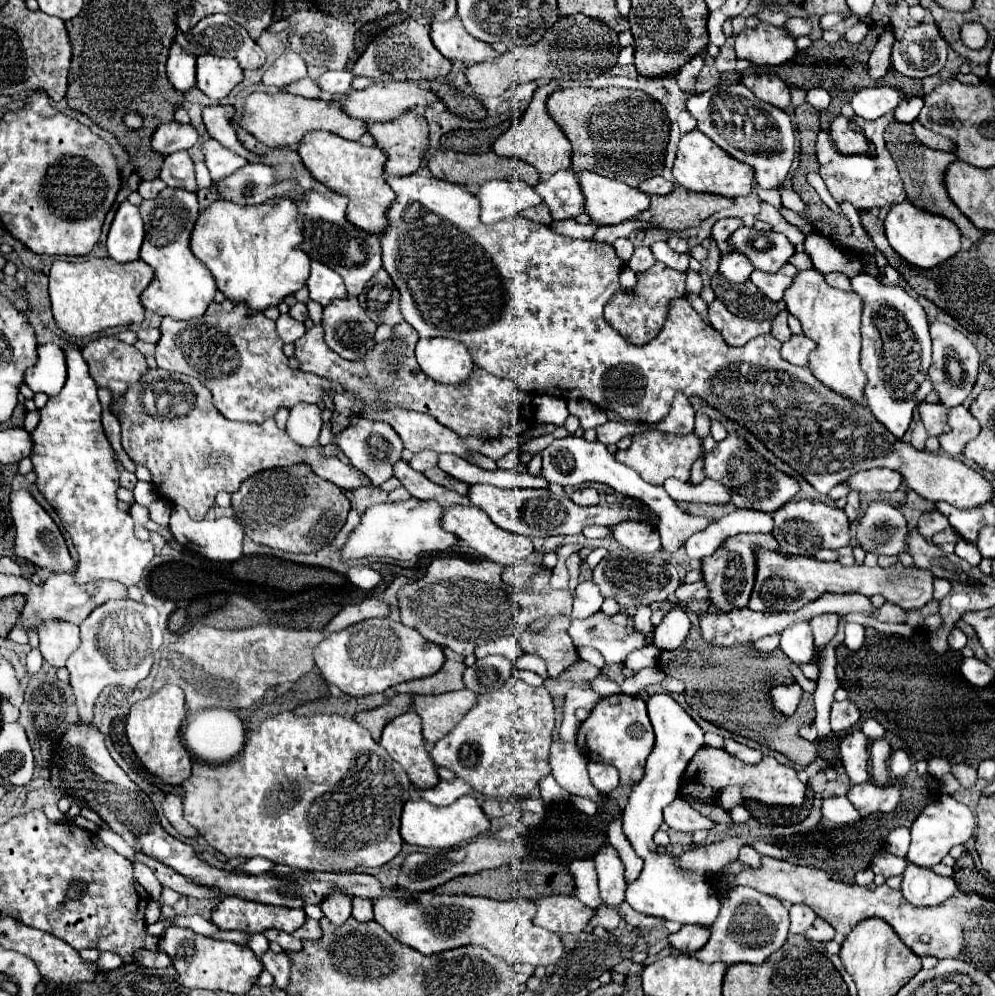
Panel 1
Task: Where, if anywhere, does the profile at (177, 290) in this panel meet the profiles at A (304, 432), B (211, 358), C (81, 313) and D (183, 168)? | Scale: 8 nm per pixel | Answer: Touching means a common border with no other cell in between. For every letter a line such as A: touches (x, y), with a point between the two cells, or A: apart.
A: apart
B: touches (189, 319)
C: touches (147, 284)
D: touches (182, 188)

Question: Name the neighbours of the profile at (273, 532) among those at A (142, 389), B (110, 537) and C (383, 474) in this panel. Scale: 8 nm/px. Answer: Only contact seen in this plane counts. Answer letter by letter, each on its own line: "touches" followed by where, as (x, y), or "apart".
A: touches (291, 466)
B: apart
C: apart

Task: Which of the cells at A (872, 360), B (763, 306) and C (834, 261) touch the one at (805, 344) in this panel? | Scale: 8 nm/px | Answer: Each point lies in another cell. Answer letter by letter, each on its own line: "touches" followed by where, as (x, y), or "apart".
A: apart
B: apart
C: apart

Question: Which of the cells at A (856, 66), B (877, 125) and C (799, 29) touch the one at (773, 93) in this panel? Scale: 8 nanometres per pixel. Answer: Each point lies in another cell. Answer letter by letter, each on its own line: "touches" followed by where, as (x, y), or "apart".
A: touches (782, 79)
B: apart
C: apart

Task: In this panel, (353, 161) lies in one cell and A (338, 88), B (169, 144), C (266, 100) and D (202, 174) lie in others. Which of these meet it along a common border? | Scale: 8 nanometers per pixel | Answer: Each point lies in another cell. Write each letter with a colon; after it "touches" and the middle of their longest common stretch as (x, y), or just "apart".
A: apart
B: apart
C: touches (326, 131)
D: apart

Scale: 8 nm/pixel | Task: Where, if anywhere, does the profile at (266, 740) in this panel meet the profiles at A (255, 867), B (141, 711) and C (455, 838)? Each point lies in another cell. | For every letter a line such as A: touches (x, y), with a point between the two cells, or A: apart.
A: touches (264, 858)
B: touches (190, 772)
C: touches (400, 820)

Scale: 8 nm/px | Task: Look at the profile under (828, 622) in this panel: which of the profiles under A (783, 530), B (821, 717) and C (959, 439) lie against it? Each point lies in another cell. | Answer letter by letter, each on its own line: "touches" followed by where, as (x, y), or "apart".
A: apart
B: touches (834, 635)
C: apart

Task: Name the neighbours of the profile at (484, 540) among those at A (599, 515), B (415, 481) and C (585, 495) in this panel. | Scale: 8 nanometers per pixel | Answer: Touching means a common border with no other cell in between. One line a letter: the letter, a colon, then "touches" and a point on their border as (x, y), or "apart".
A: touches (498, 525)
B: touches (457, 503)
C: apart

